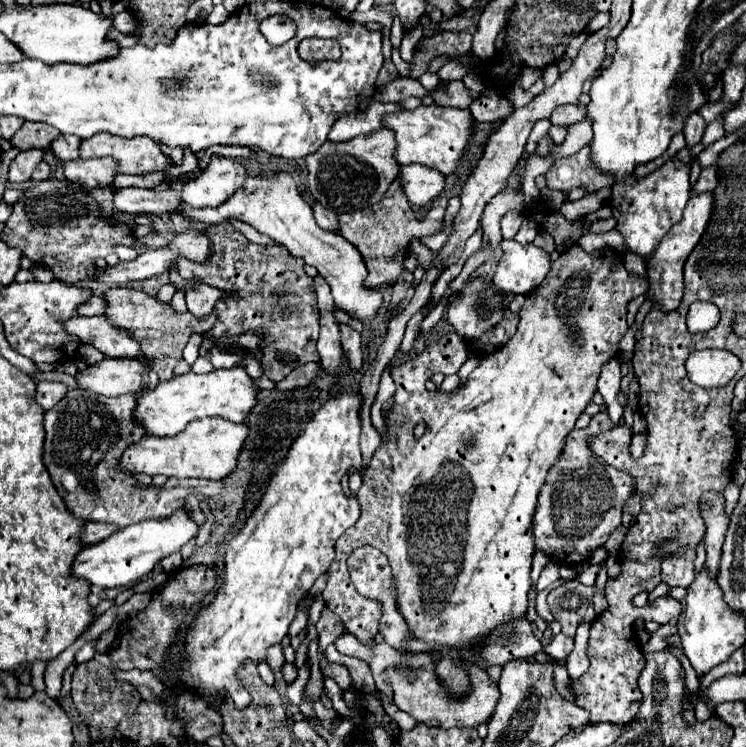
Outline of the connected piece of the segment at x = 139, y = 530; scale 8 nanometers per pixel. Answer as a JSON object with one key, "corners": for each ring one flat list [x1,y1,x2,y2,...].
{"corners":[[179,510,171,518,145,520,111,534,107,540,99,544,85,546,83,552,79,552,79,556,75,558,71,572,75,578,87,580,91,586,99,588,127,586,145,578,159,560,171,556,173,552,179,552,183,544,187,544,195,536,197,536,197,524,191,522,183,510]]}

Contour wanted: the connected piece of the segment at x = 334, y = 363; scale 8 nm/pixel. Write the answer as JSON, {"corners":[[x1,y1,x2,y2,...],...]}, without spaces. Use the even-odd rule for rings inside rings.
{"corners":[[320,275,315,276,315,292,319,298,321,310,321,336,317,340,317,352,321,356,321,366,327,372,335,372,341,366,341,342,339,342,339,324,335,320,335,302,331,300,331,288]]}

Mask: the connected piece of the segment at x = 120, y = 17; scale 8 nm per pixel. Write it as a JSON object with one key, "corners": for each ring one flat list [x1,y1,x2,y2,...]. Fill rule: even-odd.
{"corners":[[125,11,113,16,113,26,118,31,129,34,137,27,137,22,129,11]]}

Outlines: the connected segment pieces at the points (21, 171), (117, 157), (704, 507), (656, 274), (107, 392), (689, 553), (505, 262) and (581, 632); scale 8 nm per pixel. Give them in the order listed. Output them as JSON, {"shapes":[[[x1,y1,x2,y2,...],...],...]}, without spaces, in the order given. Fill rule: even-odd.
{"shapes":[[[25,150,19,152,11,166,9,166,9,182,25,182,31,178,33,170,37,168,37,164,43,160,43,152,41,150]],[[99,132,87,140,81,140,79,156,111,156,117,162,119,174,149,174,155,170,165,170,169,166,169,158,161,152,159,144,147,136,121,138]],[[705,492,699,500,701,516,705,520,705,548,707,548,707,566,709,574,715,576,721,560,721,546,725,540,725,532,729,526,729,516,725,512,725,498,723,492]],[[711,192,693,196,689,200,685,212,683,212,683,220,679,224,675,224,671,228,671,232,667,232,667,236,663,236,663,240,659,242,659,248,655,248,655,256,651,256,651,260,645,260,647,278,649,278,647,296,653,300,655,306,663,308,663,312,671,312,671,310,679,308,679,304,681,304,681,298,683,298,683,264,685,264,687,256,691,254,691,250,697,246,701,234,705,232,711,210,713,210]],[[105,358,97,364,77,372,77,386,103,396,137,394,143,388,147,368,141,360,131,358]],[[679,548,663,560,661,576,667,586,689,586,695,580,695,550,693,548]],[[515,240,501,242,503,256,499,260,493,284,505,294,529,294,551,268,551,258,545,250,529,244,521,246]],[[587,624,579,626,577,628,577,634,575,634,575,648,573,652,567,656,567,672,569,672,569,678,571,680,577,680,581,678,587,668,589,668,589,658,587,658,587,636,589,636,589,628]]]}

